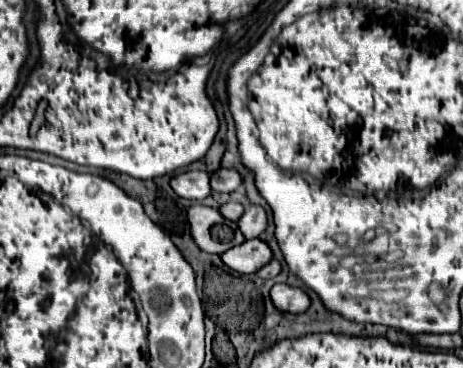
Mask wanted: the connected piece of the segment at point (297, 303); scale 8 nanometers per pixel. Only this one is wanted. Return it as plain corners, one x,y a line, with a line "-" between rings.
275,284
271,288
271,300
279,310
293,312
293,314
305,312
311,304
311,298
307,296
305,290
289,286
289,284

